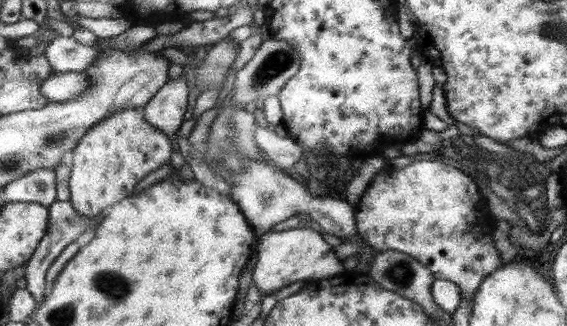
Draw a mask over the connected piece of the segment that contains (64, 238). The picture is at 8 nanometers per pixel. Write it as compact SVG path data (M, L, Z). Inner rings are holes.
M70 200L53 201L47 208L49 214L46 235L42 236L42 239L34 250L32 257L25 263L25 282L27 285L25 288L33 295L33 298L38 302L38 305L44 301L47 293L44 283L48 267L50 267L54 259L56 259L56 257L58 257L58 255L68 247L69 243L78 239L78 237L80 237L80 235L82 235L82 233L84 233L84 231L89 227L97 227L102 217L104 217L103 213L96 217L84 217L74 209Z

